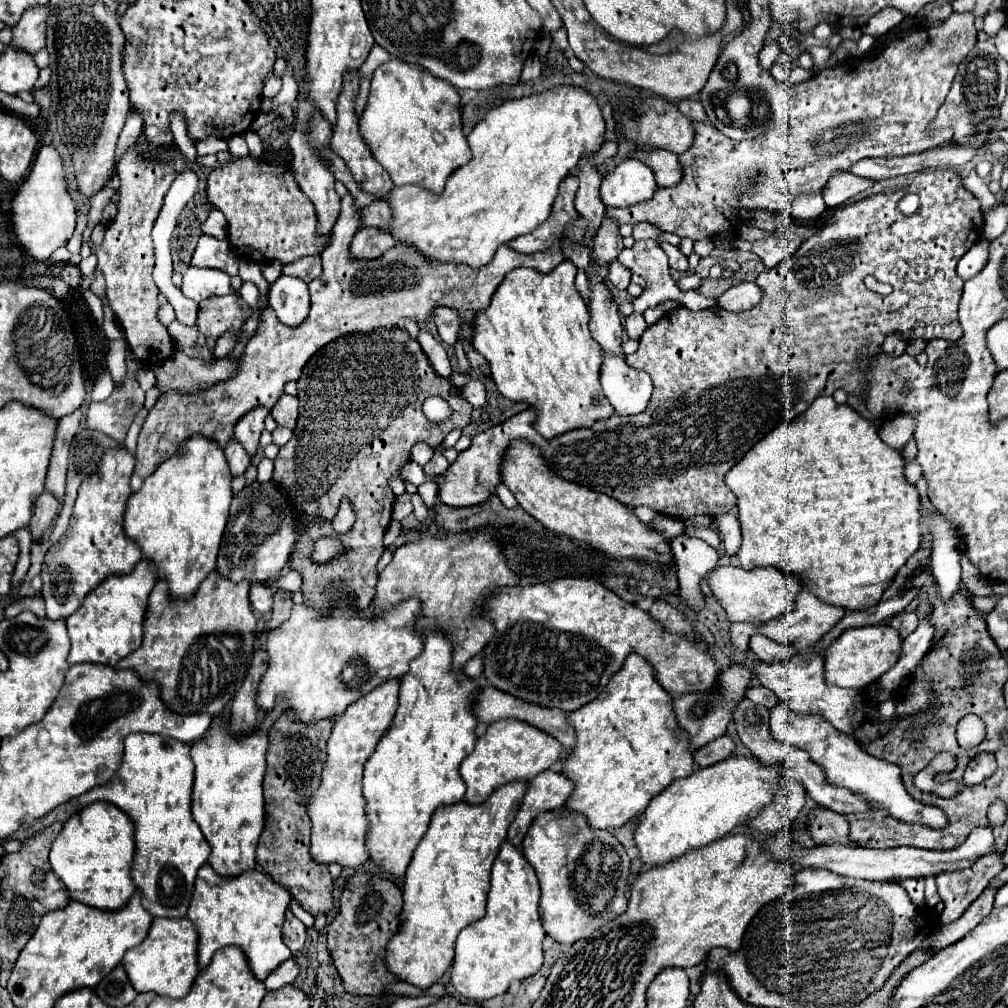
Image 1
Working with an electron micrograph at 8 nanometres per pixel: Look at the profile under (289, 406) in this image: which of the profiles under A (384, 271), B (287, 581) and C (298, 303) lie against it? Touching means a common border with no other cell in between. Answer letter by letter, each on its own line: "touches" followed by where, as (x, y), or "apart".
A: touches (277, 400)
B: apart
C: apart

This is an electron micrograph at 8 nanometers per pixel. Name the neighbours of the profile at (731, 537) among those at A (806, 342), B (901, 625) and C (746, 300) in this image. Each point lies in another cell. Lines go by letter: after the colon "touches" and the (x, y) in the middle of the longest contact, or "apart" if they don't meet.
A: touches (724, 511)
B: apart
C: apart

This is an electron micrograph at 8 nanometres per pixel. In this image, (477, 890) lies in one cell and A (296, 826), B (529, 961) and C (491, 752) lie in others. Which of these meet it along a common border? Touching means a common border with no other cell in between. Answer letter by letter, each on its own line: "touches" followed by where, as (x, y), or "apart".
A: apart
B: touches (485, 902)
C: touches (493, 790)

